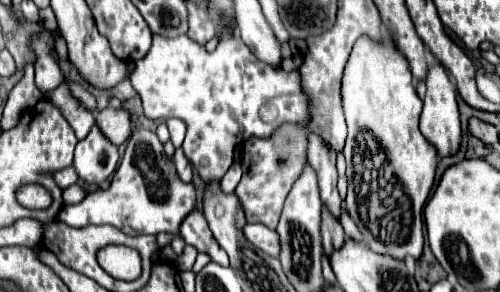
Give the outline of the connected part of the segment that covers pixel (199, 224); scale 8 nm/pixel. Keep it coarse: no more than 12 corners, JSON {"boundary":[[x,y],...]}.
{"boundary":[[199,211],[187,215],[181,237],[211,261],[229,265]]}

